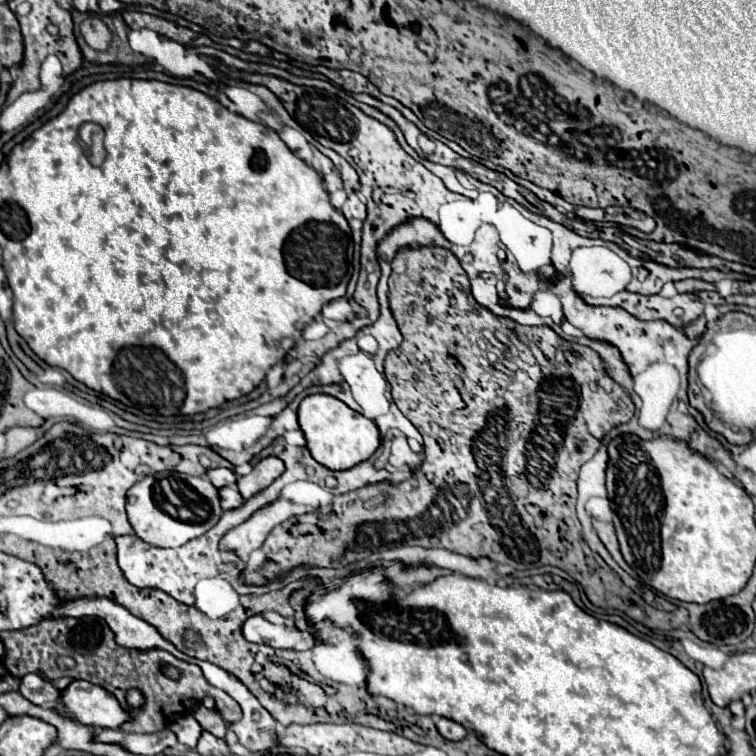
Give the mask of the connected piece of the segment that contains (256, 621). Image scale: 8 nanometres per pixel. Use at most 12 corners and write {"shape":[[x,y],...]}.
{"shape":[[249,616],[243,636],[273,648],[309,650],[311,630],[297,630],[293,620],[267,622]]}

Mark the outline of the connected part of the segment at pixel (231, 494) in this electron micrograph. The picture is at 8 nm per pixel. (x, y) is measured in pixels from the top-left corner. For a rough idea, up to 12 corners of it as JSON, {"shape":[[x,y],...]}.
{"shape":[[219,488],[221,508],[237,508],[243,504],[237,488]]}

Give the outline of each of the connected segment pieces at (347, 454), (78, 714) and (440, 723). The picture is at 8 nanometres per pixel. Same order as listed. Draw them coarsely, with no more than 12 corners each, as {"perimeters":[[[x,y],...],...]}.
{"perimeters":[[[329,394],[297,408],[307,450],[345,470],[381,444],[373,420]],[[87,680],[61,690],[63,716],[93,728],[119,728],[129,712]],[[433,716],[447,740],[463,740],[467,730],[449,718]]]}

